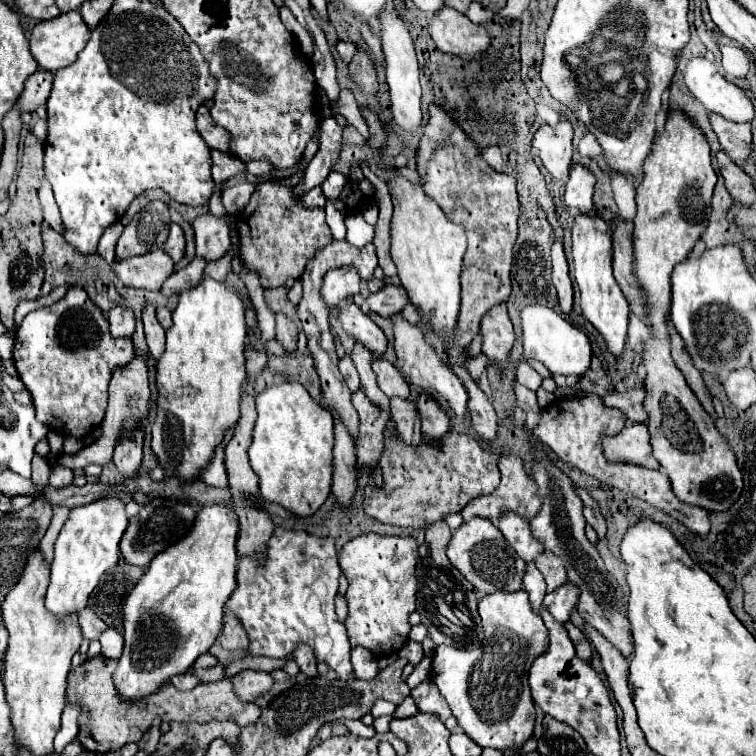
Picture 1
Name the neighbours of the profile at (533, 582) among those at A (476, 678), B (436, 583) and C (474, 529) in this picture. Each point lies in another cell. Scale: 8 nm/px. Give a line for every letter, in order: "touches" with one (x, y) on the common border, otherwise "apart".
A: touches (529, 601)
B: apart
C: touches (524, 575)

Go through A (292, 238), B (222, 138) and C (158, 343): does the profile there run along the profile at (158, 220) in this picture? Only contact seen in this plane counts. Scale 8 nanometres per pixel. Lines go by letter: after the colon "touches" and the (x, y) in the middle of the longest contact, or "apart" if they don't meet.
A: apart
B: apart
C: apart

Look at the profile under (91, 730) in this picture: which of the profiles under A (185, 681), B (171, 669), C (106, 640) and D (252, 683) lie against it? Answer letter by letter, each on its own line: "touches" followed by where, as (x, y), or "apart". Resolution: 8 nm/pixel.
A: touches (183, 690)
B: touches (132, 699)
C: touches (108, 657)
D: touches (238, 696)

